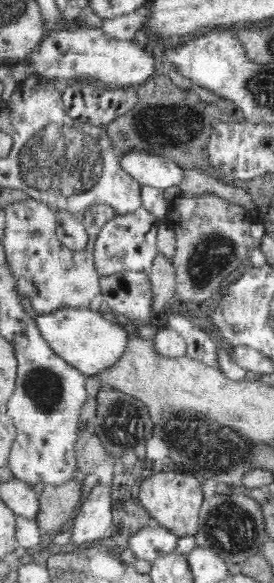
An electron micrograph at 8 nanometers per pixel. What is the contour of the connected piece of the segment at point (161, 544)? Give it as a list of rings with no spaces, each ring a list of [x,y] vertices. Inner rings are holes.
[[[155,523],[153,526],[134,533],[130,538],[130,544],[138,556],[146,556],[151,563],[162,555],[176,550],[178,539],[179,536],[175,532]],[[148,544],[151,545],[150,550],[146,548]]]

